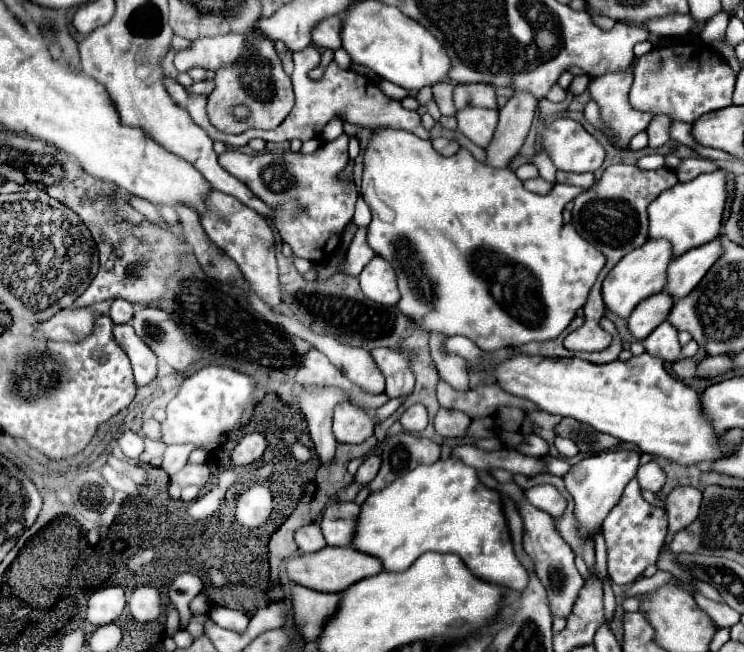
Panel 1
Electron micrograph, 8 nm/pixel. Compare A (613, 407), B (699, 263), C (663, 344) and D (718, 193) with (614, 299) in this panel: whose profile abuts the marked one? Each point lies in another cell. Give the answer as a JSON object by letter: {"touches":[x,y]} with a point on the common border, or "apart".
{"A":"apart","B":{"touches":[665,274]},"C":"apart","D":{"touches":[667,243]}}

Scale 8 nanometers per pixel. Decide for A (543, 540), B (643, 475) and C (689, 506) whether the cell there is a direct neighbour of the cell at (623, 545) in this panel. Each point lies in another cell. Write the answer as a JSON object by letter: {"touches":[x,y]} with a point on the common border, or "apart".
{"A":"apart","B":{"touches":[638,483]},"C":{"touches":[667,524]}}

